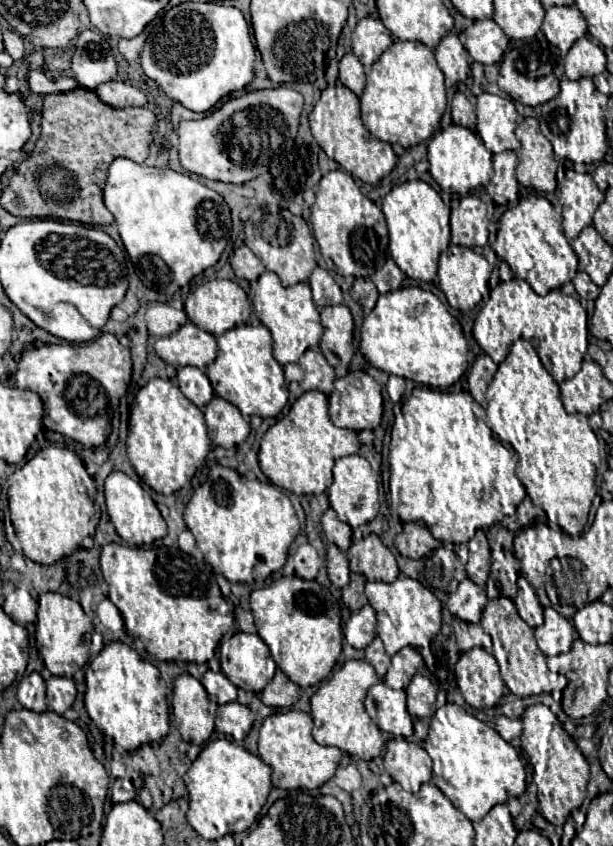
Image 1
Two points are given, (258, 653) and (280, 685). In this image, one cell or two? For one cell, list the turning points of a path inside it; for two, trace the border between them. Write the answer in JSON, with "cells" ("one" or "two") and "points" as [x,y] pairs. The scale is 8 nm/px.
{"cells":"two","points":[[259,695],[263,691],[263,688],[265,688],[265,686],[269,684],[269,682],[273,679],[273,676],[275,675],[277,669]]}

